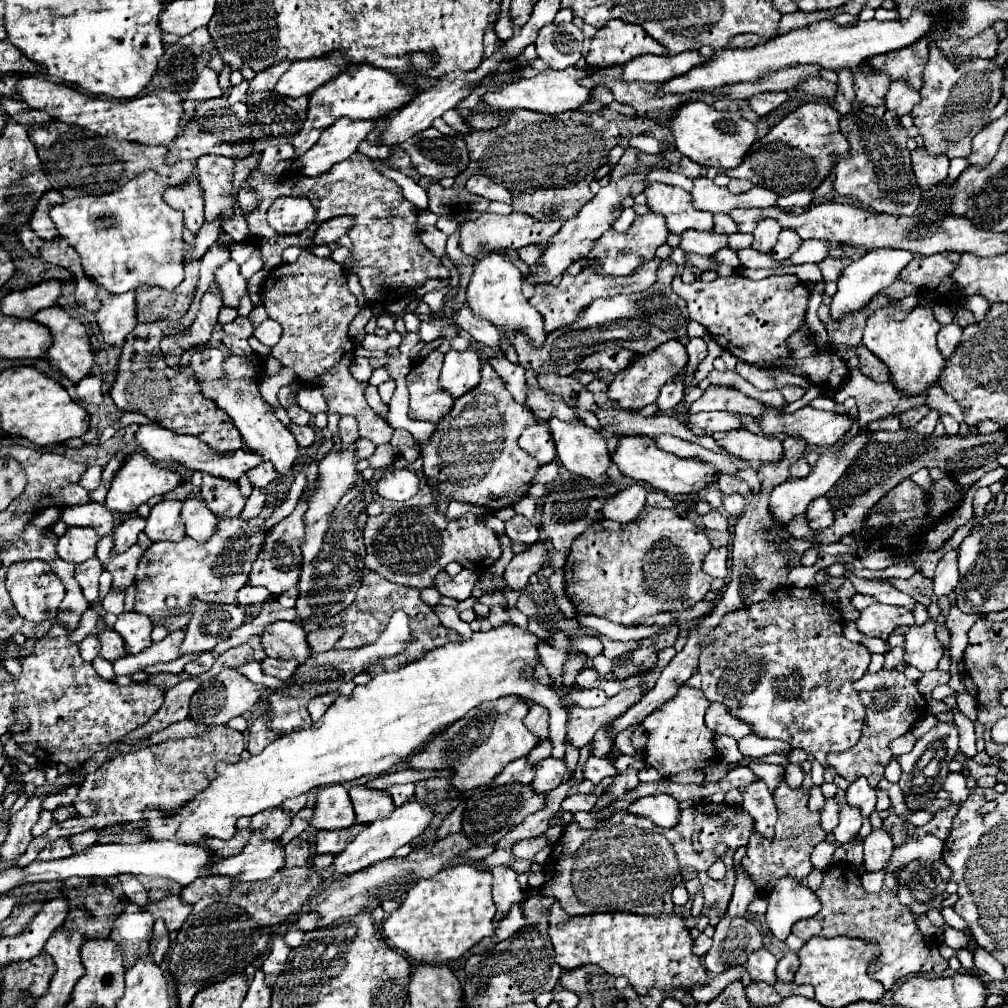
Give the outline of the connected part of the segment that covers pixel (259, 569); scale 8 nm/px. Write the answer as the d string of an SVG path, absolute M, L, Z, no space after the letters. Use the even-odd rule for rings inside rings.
M317 481L313 485L305 487L305 493L301 495L297 507L293 509L293 513L285 519L281 519L269 533L267 539L263 541L263 551L257 555L255 563L251 565L251 575L249 575L249 583L251 585L261 585L265 589L271 591L273 597L281 595L283 591L295 587L299 583L299 573L301 573L301 549L299 549L299 541L303 539L303 513L307 511L307 503L309 497L315 493Z

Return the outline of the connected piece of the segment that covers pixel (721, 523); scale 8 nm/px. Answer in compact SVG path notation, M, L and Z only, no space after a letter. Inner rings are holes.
M715 509L703 517L703 523L705 523L705 529L715 529L715 531L723 531L729 527L727 517Z

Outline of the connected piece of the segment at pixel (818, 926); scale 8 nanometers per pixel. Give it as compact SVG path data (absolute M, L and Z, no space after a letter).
M835 863L829 871L825 871L825 879L821 889L817 889L817 897L821 901L821 911L811 917L797 921L793 925L793 935L809 941L813 935L821 937L855 937L863 941L877 941L879 955L869 965L868 973L876 981L881 981L885 991L889 991L899 979L915 973L931 973L941 975L949 965L939 955L939 945L935 937L923 937L915 925L913 913L899 903L897 899L897 877L895 873L887 873L883 881L883 889L879 893L867 893L861 887L859 871L849 863Z

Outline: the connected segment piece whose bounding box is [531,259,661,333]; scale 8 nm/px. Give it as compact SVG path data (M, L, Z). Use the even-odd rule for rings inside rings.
M651 259L643 263L641 267L635 269L633 275L629 277L611 277L611 275L601 275L597 269L583 269L579 275L563 275L559 285L539 285L535 291L535 297L531 299L531 305L543 315L545 319L545 331L551 333L555 329L571 325L583 309L587 309L595 299L607 299L617 293L637 293L655 283L655 273L659 267L659 259Z

